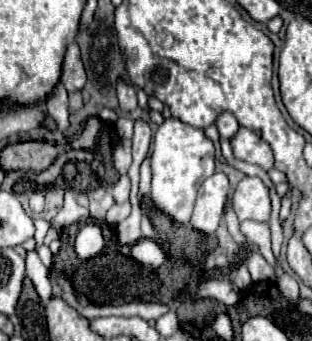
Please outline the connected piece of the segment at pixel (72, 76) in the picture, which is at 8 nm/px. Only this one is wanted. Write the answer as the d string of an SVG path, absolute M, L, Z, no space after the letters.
M73 43L67 47L67 53L65 53L63 85L67 91L79 91L79 89L83 89L85 79L87 79L87 75L85 75L81 57L79 57L79 47L77 47L77 43Z

